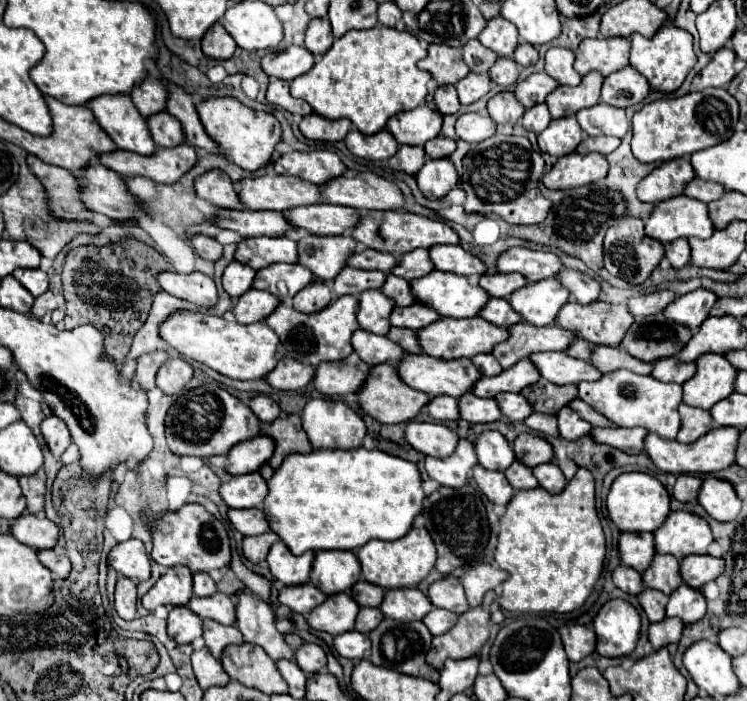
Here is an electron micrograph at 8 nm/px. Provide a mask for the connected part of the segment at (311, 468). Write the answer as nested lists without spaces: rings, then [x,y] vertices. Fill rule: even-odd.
[[[312,450],[308,454],[288,454],[282,466],[266,482],[268,496],[264,498],[264,514],[270,530],[288,546],[292,554],[306,550],[358,550],[368,540],[398,540],[410,526],[414,516],[422,510],[424,492],[422,478],[416,464],[390,456],[380,450]]]

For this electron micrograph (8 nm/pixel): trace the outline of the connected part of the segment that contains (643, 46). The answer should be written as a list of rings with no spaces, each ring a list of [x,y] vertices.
[[[662,26],[652,38],[644,38],[640,34],[630,36],[632,50],[630,50],[630,66],[638,70],[654,90],[672,94],[676,92],[692,66],[696,64],[696,54],[692,50],[692,36],[686,30],[676,26]]]

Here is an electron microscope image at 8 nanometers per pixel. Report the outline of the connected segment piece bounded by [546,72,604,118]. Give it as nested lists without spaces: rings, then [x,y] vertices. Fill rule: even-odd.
[[[590,72],[582,78],[578,86],[558,86],[552,94],[548,94],[546,104],[550,108],[552,118],[564,118],[572,116],[582,108],[590,108],[600,100],[600,88],[602,88],[602,74]]]

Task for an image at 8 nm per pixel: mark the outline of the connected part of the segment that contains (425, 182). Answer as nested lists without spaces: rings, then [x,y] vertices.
[[[426,160],[426,164],[416,174],[420,192],[430,198],[444,198],[458,182],[456,168],[450,160]]]

